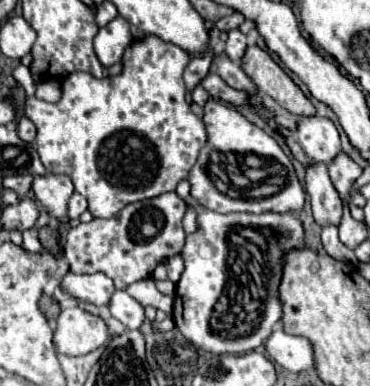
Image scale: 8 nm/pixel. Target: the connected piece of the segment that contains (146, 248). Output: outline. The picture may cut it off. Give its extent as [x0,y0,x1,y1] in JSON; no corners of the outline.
[63,193,185,289]

